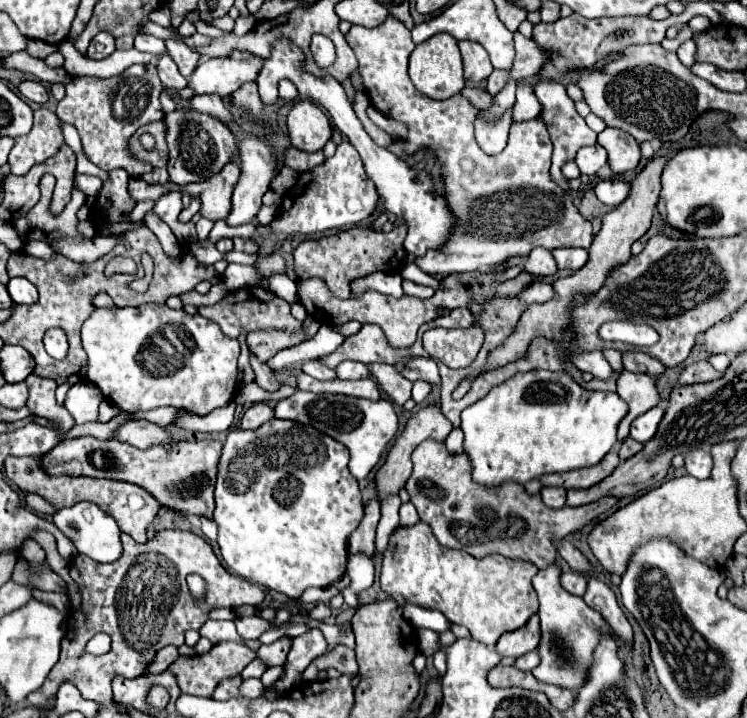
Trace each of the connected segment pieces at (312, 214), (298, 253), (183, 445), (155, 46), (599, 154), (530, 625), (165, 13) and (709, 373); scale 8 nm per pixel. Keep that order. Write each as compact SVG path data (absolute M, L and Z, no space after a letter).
M342 141L334 157L328 157L322 165L298 175L298 183L282 197L270 229L278 235L312 235L326 229L358 225L374 213L376 201L376 187L372 181L366 181L358 151L348 141Z
M398 225L390 233L382 231L368 231L368 227L352 227L350 231L342 231L338 235L302 241L294 249L294 273L298 279L318 277L326 283L330 293L340 299L348 297L348 285L356 277L364 277L374 271L384 273L398 273L404 267L406 251L402 247L406 237L406 225Z
M76 437L76 439L64 439L56 447L50 449L50 453L42 455L42 469L48 475L66 475L66 477L104 477L104 479L116 479L116 481L128 481L134 485L144 487L150 491L164 507L186 511L192 515L208 515L212 517L214 511L214 479L218 469L218 459L222 455L222 443L220 441L180 441L172 447L172 451L166 451L166 447L150 447L150 449L138 449L130 443L122 443L118 439L100 441L94 437Z
M136 35L134 37L134 49L142 51L142 53L152 53L156 57L162 57L166 53L164 41L154 37L154 35Z
M592 145L592 147L582 147L576 155L576 165L584 175L596 175L604 165L606 165L606 149L602 145Z
M534 615L526 623L526 627L520 627L514 633L502 635L502 639L498 639L498 643L496 643L498 655L512 657L512 659L516 659L536 647L538 647L538 615Z
M164 5L164 7L160 7L160 9L156 9L154 13L150 13L150 21L154 21L154 23L158 23L158 25L162 25L162 27L172 27L172 15L170 15L170 7L168 5Z
M698 361L694 365L688 365L680 375L680 385L694 385L694 383L708 383L720 379L722 373L718 373L710 361Z

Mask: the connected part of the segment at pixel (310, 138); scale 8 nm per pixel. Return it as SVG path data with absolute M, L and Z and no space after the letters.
M296 101L286 125L290 143L302 151L320 151L332 135L328 115L312 101Z

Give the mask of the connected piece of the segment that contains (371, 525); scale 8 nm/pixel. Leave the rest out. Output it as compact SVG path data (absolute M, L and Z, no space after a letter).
M370 499L364 511L364 519L360 527L350 535L348 539L348 553L364 553L368 557L374 557L374 535L376 535L376 525L380 519L380 503L378 499Z

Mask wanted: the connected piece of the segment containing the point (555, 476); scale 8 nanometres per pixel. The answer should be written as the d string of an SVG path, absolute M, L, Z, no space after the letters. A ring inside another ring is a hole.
M616 449L608 451L606 457L592 467L586 469L574 469L574 471L566 471L566 473L552 473L552 475L542 475L540 481L542 485L548 487L564 487L564 489L588 489L592 485L596 485L598 481L606 479L616 467L618 467L620 459Z

